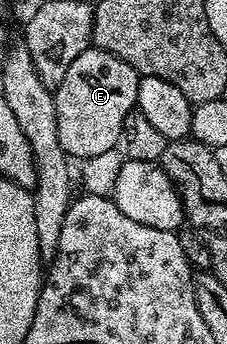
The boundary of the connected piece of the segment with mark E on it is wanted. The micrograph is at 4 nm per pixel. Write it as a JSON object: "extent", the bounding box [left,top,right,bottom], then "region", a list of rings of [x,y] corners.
{"extent":[55,47,139,159],"region":[[[90,47],[67,67],[63,83],[55,91],[55,119],[62,150],[70,158],[86,159],[118,148],[123,119],[134,112],[137,104],[139,75],[123,59],[107,51]]]}

